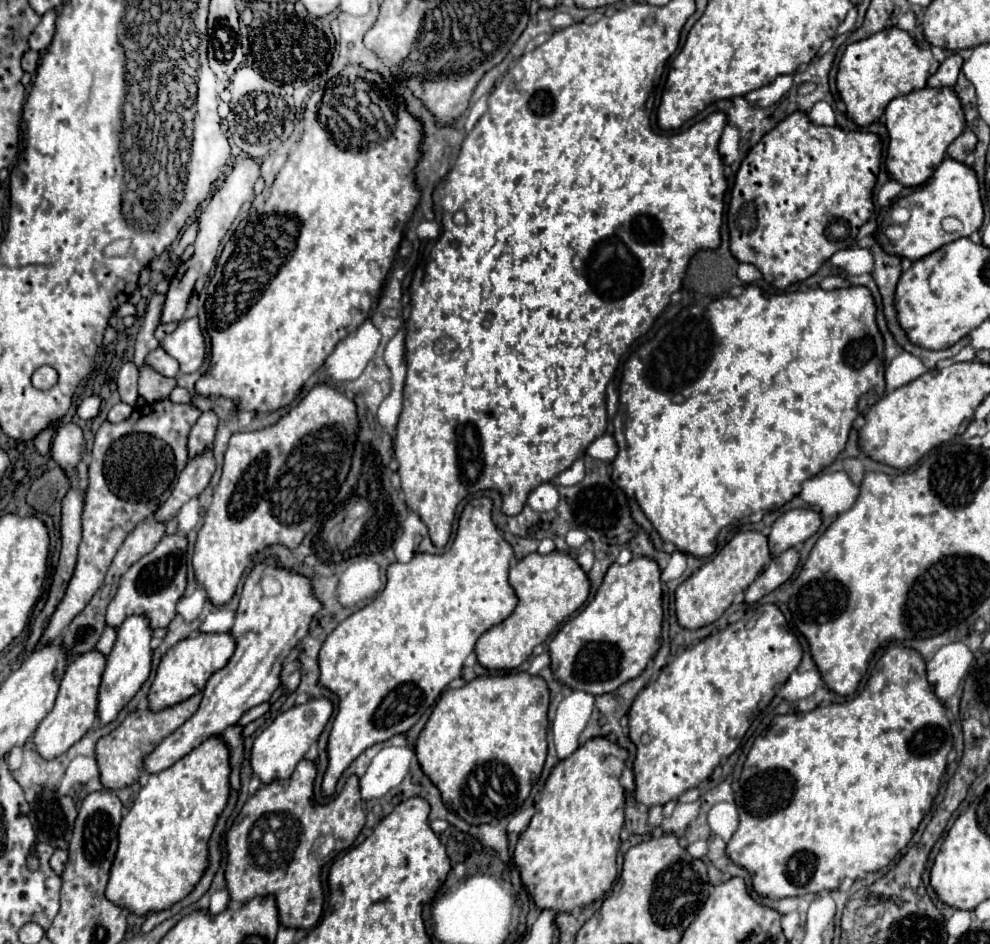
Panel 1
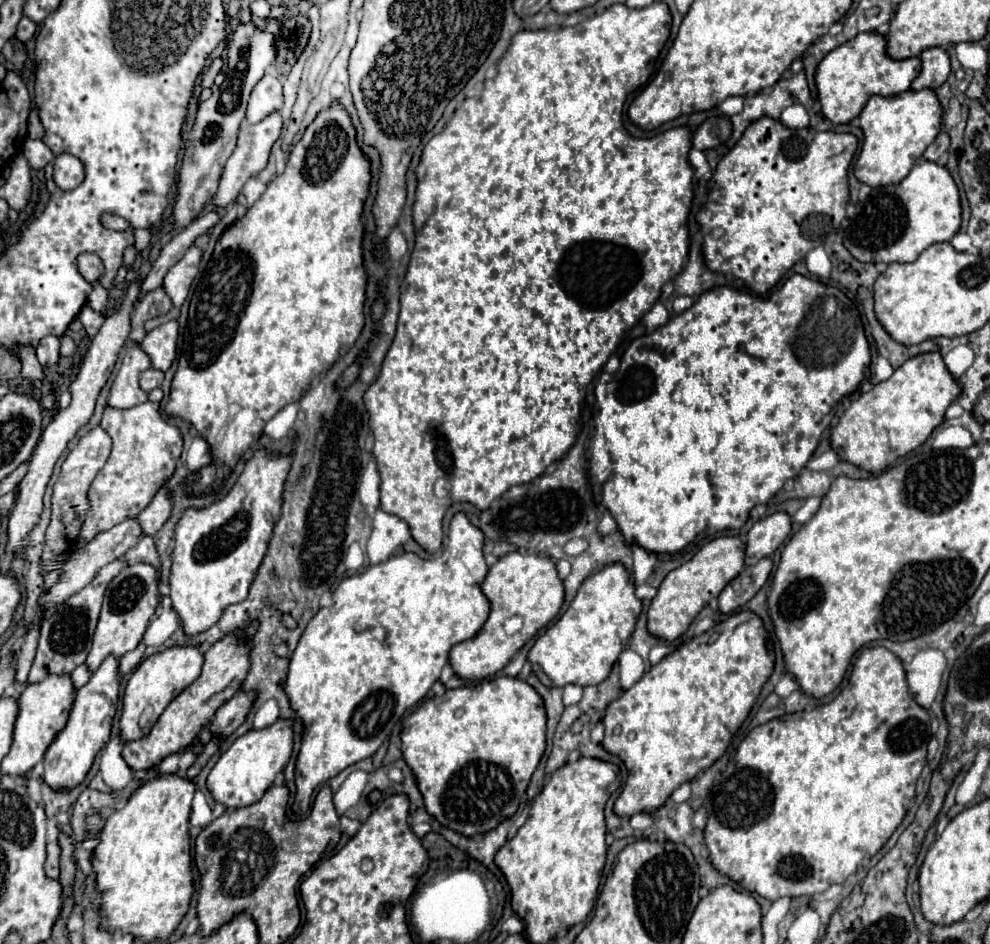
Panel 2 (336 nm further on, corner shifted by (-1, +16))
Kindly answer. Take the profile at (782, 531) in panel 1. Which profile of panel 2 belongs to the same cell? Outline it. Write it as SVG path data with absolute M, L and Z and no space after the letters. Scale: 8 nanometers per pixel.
M775 512L761 518L747 534L745 564L757 564L757 560L771 556L791 534L791 516L787 512Z

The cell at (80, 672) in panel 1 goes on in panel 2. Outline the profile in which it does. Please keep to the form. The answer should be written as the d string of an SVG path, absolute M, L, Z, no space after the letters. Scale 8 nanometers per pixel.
M51 674L37 684L29 684L19 698L19 716L15 722L13 744L9 754L1 762L1 772L5 774L27 774L37 762L43 760L49 744L65 728L75 700L75 688L69 674Z

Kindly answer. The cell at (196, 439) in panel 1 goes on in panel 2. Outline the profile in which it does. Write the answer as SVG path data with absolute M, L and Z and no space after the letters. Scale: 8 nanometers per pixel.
M163 484L153 496L151 504L141 512L141 524L145 524L143 534L155 534L169 520L171 510L173 510L173 500L167 484Z

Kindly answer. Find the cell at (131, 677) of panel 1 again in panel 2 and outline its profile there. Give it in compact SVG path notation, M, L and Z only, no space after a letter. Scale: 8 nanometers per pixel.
M107 656L105 662L93 672L91 680L77 690L67 726L57 734L57 738L45 752L43 776L49 786L71 788L87 776L95 760L95 754L107 744L111 736L111 726L117 714L117 702L119 702L119 660L115 656Z

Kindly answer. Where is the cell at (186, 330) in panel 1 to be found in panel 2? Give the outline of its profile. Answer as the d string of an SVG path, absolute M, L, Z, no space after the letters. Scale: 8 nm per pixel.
M171 320L155 330L147 332L141 348L149 354L153 368L167 372L177 356L177 336L179 336L179 322Z

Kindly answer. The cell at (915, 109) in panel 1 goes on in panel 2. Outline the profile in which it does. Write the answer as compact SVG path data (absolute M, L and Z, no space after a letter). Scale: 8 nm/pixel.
M931 88L907 90L897 96L871 96L861 112L861 128L865 142L855 162L855 176L869 186L899 184L923 156L925 148L937 138L941 130L943 108Z

